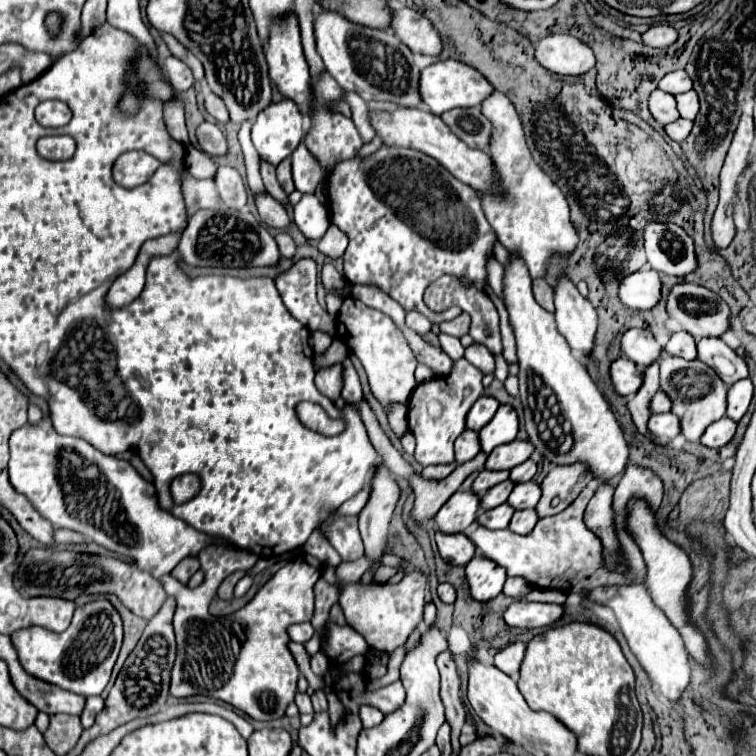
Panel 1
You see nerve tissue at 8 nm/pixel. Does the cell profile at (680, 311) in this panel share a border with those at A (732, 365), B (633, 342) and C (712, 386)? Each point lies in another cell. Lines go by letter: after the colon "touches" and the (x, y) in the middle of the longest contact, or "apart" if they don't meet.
A: touches (708, 336)
B: apart
C: apart

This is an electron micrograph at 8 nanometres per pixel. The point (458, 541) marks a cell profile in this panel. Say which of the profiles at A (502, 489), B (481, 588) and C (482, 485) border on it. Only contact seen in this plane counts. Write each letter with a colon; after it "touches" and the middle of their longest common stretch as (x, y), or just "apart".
A: apart
B: touches (470, 560)
C: apart

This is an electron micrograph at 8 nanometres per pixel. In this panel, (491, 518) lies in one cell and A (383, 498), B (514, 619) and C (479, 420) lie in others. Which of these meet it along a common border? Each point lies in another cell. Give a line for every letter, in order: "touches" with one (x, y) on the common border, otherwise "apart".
A: apart
B: apart
C: apart

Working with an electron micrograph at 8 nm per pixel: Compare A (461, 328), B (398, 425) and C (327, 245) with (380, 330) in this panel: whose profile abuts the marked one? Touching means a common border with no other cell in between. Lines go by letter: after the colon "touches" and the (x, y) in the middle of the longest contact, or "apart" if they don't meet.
A: apart
B: touches (396, 403)
C: apart

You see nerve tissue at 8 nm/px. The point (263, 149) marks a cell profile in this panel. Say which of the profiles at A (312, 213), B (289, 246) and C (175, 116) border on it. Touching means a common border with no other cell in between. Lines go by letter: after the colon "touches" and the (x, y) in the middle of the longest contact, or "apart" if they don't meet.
A: apart
B: apart
C: apart

